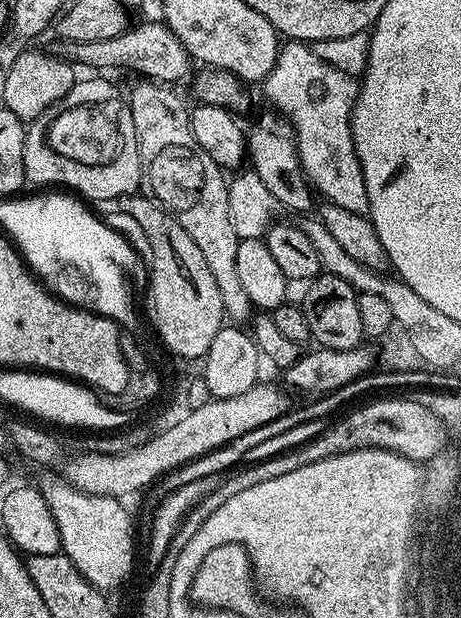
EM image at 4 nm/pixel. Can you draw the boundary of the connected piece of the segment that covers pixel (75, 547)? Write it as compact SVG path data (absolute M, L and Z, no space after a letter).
M60 477L42 478L38 488L50 507L50 515L54 515L54 523L58 523L61 550L94 588L118 588L132 573L132 521L127 511L117 498L85 493Z

